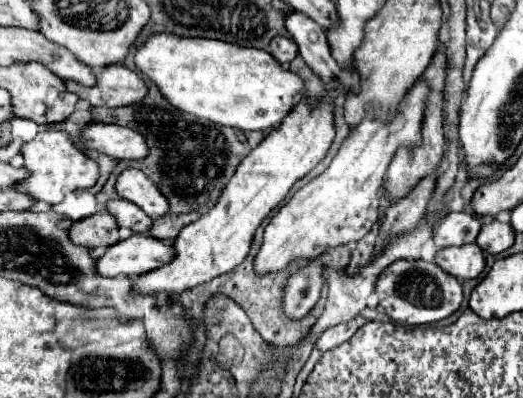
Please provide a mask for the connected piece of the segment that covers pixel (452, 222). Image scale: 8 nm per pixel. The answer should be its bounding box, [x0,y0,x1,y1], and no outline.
[435,213,479,247]

